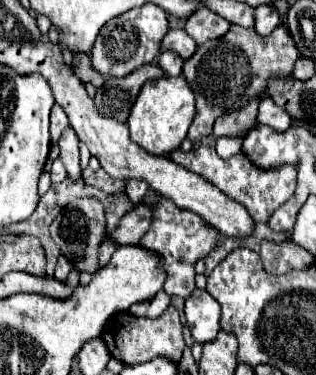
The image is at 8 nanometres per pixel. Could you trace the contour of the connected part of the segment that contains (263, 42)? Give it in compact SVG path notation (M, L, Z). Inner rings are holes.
M231 26L223 38L201 44L193 58L183 64L183 76L197 100L197 114L189 128L189 138L199 142L203 136L209 136L217 116L227 110L239 110L247 98L263 94L269 76L289 78L295 58L299 58L299 52L283 26L277 26L269 36L259 36L253 28Z

